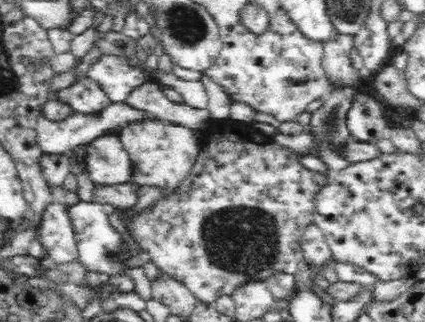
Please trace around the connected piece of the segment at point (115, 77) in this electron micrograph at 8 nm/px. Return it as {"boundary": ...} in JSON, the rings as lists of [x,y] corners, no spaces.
{"boundary":[[[126,54],[101,55],[89,69],[88,76],[101,85],[113,103],[123,103],[135,86],[152,78]]]}

